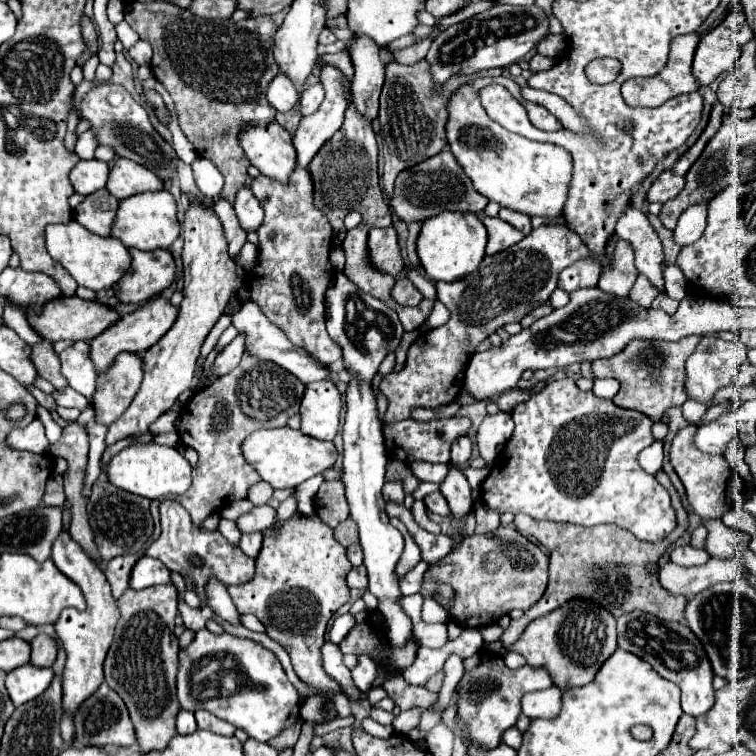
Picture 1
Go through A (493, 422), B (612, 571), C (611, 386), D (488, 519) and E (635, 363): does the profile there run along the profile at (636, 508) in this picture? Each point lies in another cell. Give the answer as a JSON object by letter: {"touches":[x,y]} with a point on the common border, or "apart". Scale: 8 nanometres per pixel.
{"A":{"touches":[513,429]},"B":{"touches":[616,524]},"C":{"touches":[600,396]},"D":{"touches":[489,506]},"E":{"touches":[633,410]}}

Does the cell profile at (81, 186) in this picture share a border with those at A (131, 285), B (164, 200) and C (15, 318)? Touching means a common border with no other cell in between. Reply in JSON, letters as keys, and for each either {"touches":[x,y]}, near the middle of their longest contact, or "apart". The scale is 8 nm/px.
{"A":"apart","B":"apart","C":"apart"}

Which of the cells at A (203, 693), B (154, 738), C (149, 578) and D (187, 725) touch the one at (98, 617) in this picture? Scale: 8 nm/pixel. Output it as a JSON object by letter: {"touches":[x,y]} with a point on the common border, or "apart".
{"A":"apart","B":{"touches":[112,639]},"C":"apart","D":"apart"}

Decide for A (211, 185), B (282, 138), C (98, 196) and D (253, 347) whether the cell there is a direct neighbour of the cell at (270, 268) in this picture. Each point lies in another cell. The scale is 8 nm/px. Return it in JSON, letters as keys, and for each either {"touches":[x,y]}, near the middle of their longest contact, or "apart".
{"A":"apart","B":{"touches":[278,180]},"C":"apart","D":{"touches":[285,334]}}

